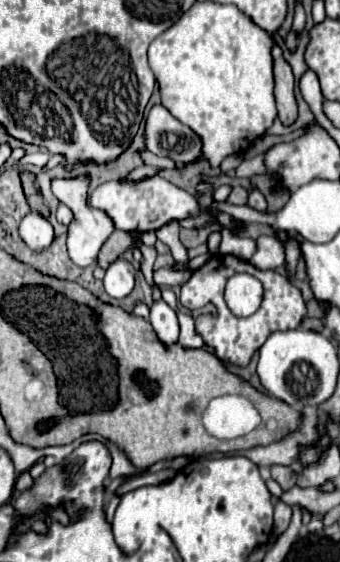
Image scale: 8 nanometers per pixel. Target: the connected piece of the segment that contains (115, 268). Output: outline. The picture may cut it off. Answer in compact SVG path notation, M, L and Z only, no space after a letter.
M117 258L105 270L105 290L113 298L123 298L133 290L135 284L135 268L125 258Z

